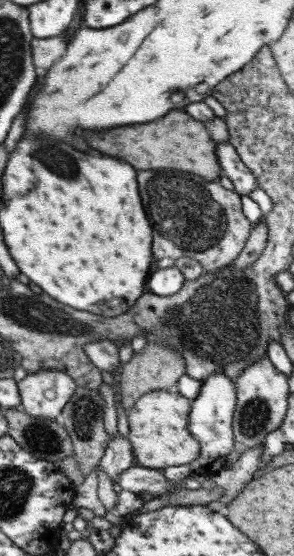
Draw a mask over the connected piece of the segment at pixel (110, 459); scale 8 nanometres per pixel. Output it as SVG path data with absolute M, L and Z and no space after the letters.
M118 431L114 432L114 437L108 435L107 446L98 464L110 478L110 481L115 482L116 476L133 464L130 442Z

